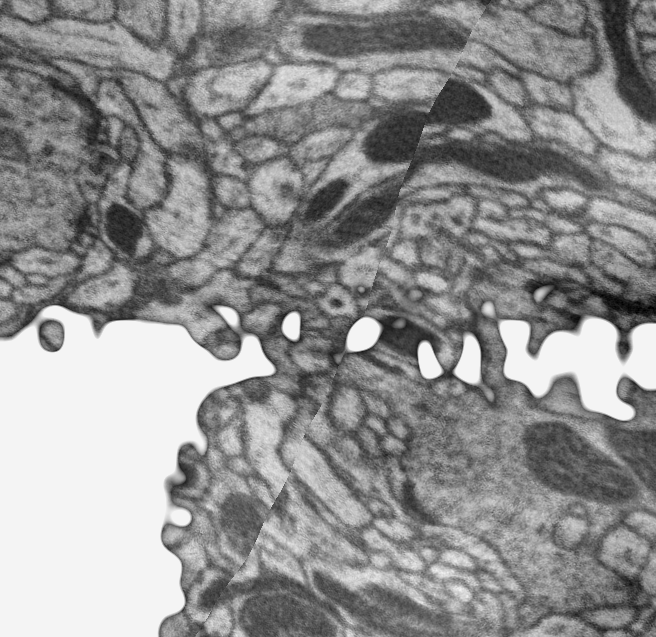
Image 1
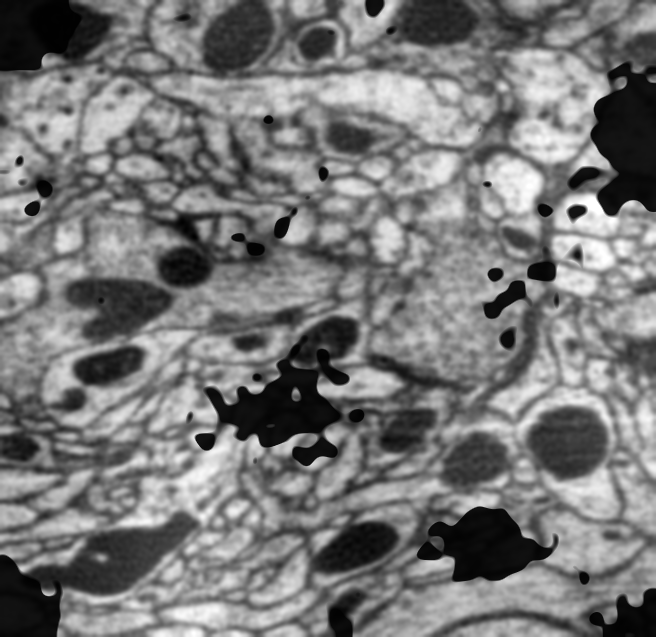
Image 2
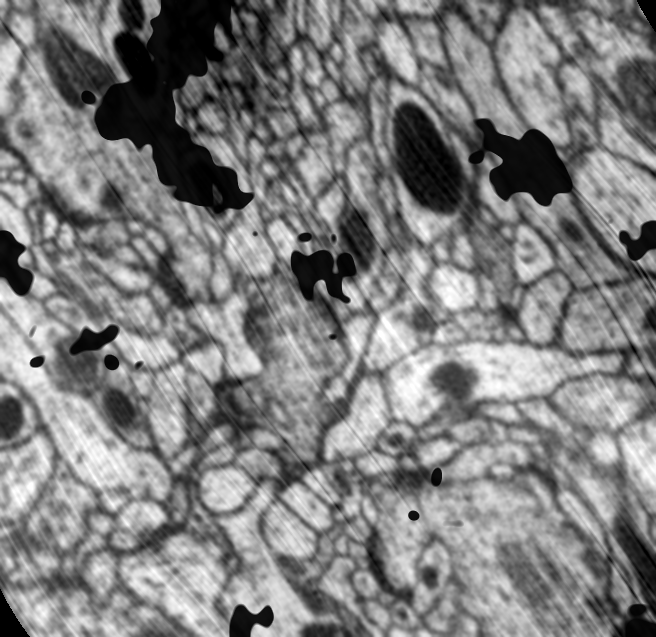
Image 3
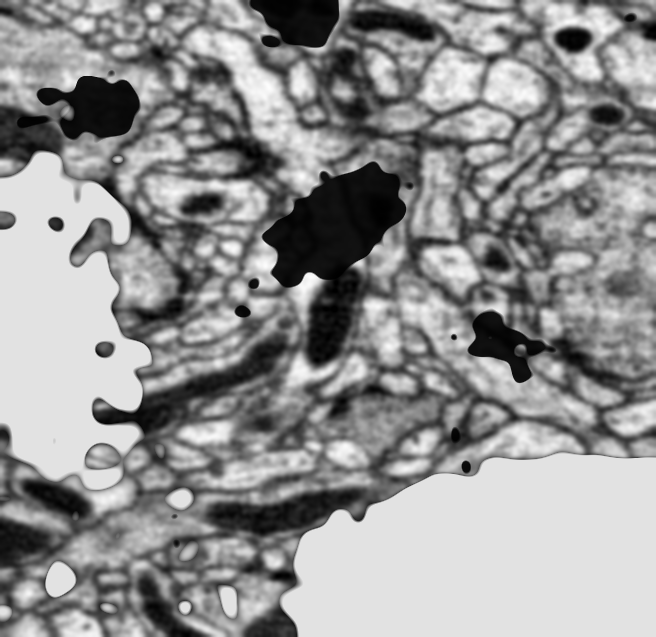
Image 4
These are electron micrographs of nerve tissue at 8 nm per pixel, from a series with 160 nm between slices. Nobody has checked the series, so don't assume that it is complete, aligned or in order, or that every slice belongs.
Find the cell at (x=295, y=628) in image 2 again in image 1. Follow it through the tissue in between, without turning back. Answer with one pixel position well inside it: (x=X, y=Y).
(x=541, y=90)

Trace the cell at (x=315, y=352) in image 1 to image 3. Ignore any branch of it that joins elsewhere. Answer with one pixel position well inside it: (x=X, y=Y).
(x=227, y=323)

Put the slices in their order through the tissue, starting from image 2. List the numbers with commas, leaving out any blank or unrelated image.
2, 3, 1, 4

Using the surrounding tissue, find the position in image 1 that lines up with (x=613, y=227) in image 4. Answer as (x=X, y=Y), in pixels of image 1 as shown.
(x=6, y=212)

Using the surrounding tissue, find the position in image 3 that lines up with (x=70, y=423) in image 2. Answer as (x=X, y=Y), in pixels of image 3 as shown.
(x=148, y=1)

